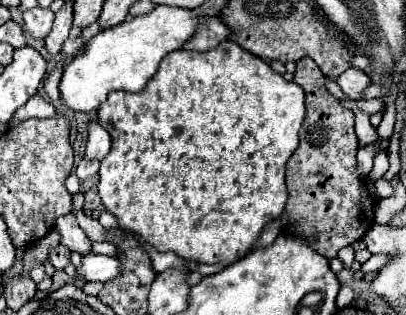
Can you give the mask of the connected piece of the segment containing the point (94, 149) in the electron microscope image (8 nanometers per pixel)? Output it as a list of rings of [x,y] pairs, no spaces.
[[[99,121],[89,123],[89,139],[87,139],[87,149],[85,149],[85,159],[95,159],[101,161],[109,153],[111,147],[111,137],[107,131],[99,125]]]

